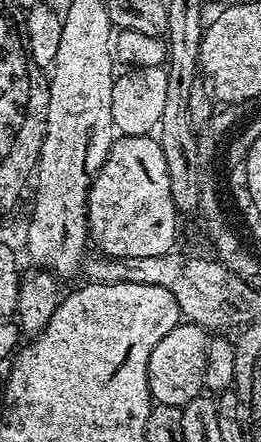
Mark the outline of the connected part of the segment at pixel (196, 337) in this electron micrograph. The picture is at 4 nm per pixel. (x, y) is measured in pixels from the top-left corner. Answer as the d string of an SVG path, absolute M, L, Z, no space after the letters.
M180 321L153 348L149 356L149 388L152 399L161 406L178 406L180 408L194 398L200 397L203 386L203 374L207 371L207 344L209 334L196 322Z

